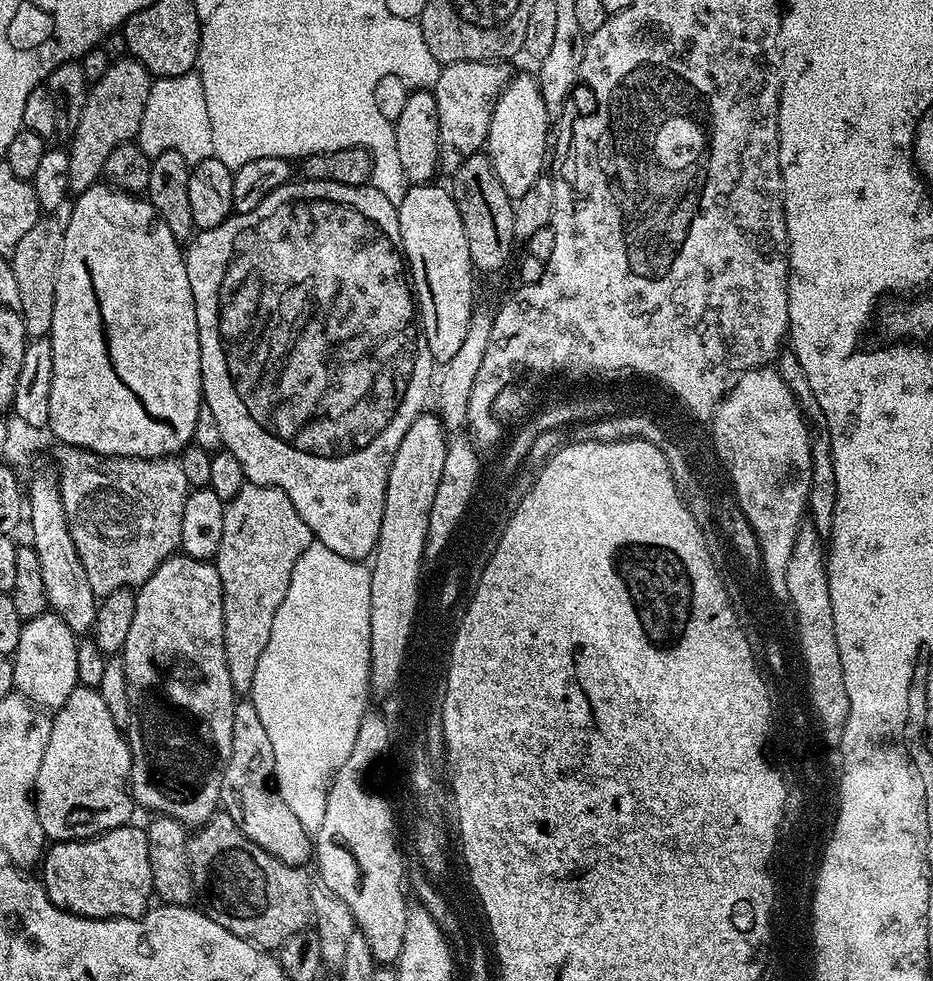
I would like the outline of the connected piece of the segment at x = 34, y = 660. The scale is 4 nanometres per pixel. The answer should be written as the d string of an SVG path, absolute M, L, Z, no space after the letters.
M51 610L43 612L41 616L36 616L32 620L25 620L22 638L18 638L18 650L12 660L14 682L16 683L15 691L23 695L31 704L36 705L37 708L45 710L60 708L62 702L66 702L66 698L70 698L70 694L78 687L77 643L77 633L72 632L70 626L66 626L66 622L62 622L62 618L58 618L56 613Z

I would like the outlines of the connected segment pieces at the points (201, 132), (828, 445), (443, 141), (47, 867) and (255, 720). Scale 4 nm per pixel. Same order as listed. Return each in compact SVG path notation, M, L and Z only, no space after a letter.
M195 71L177 76L162 76L152 81L152 89L146 98L146 110L142 114L142 126L138 137L140 149L150 158L166 150L174 150L186 158L188 165L213 159L214 134L210 134L210 114L206 111L206 94Z
M790 350L781 351L774 361L774 367L782 382L790 386L794 398L804 412L804 419L811 425L812 434L812 485L808 495L808 512L810 522L816 528L816 535L821 538L831 537L832 515L836 509L836 479L834 478L834 460L832 458L832 443L828 430L824 427L824 415L818 406L818 398L814 398L814 390L810 390L810 382L806 382L806 370L802 370L802 362Z
M495 60L454 62L441 67L440 77L434 89L440 119L441 173L455 174L462 162L466 162L466 158L470 158L487 145L494 106L514 75L513 69L508 67L507 63Z
M132 827L115 828L101 836L91 836L89 840L53 843L42 857L42 883L50 902L75 916L95 920L144 915L154 896L148 833L143 827Z
M237 699L234 706L234 738L230 750L230 762L226 762L226 770L222 778L222 804L228 815L233 816L236 823L247 836L262 850L266 850L283 864L304 866L313 859L314 840L298 822L298 818L286 806L284 799L274 787L276 763L274 750L270 746L270 738L266 734L266 726L262 726L262 718L258 718L258 710L251 699Z

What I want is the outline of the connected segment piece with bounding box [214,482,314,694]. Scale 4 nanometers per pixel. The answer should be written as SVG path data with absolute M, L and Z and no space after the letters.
M247 482L234 494L234 498L224 506L222 518L222 542L214 558L218 578L222 578L222 614L224 615L224 649L226 650L226 670L230 670L230 682L237 694L252 691L254 670L258 670L258 658L270 642L270 626L274 626L274 614L290 590L290 578L298 558L314 543L310 526L302 522L302 514L294 510L294 502L280 488Z

